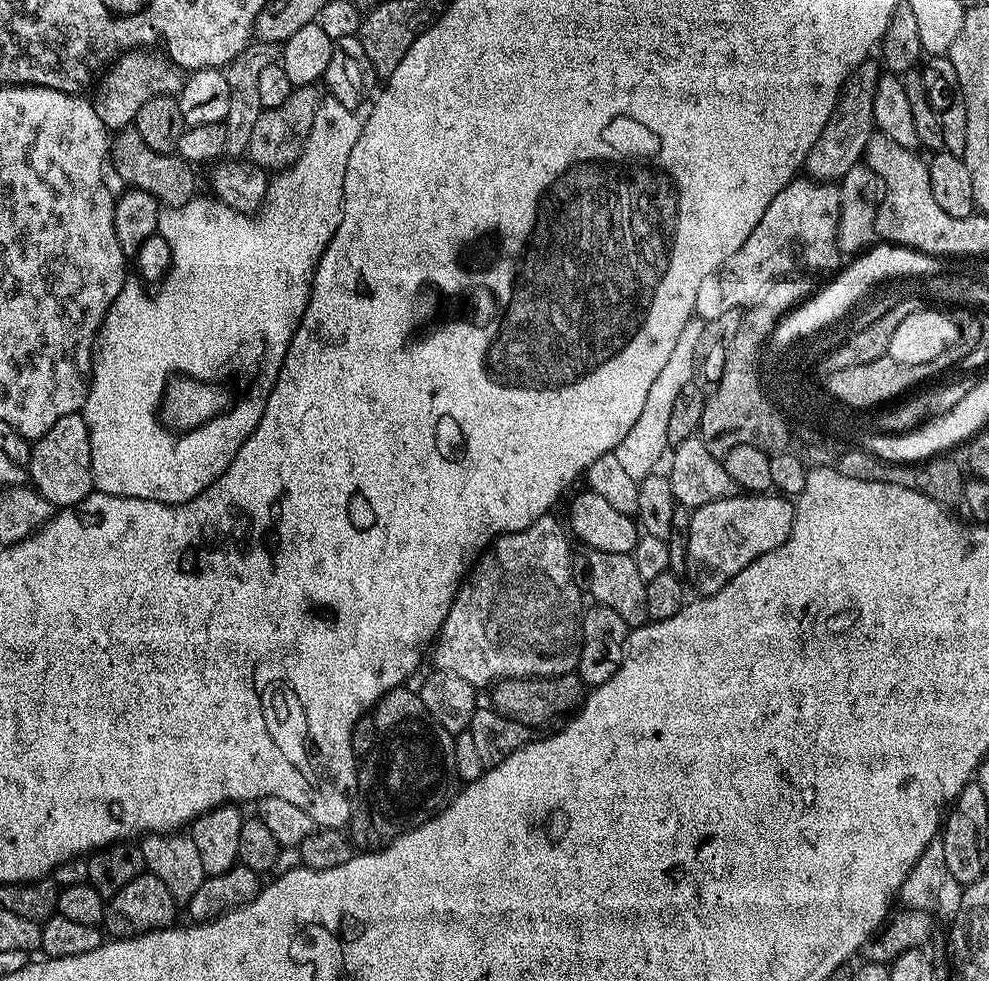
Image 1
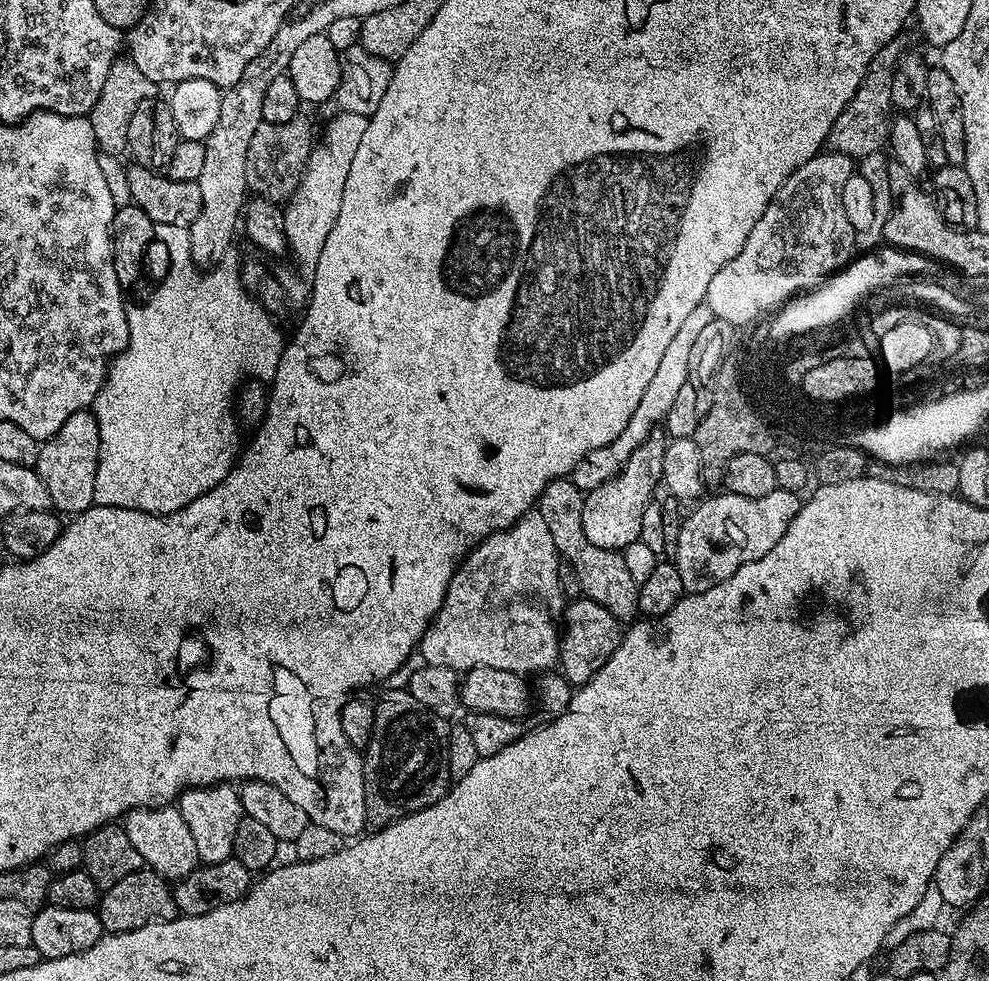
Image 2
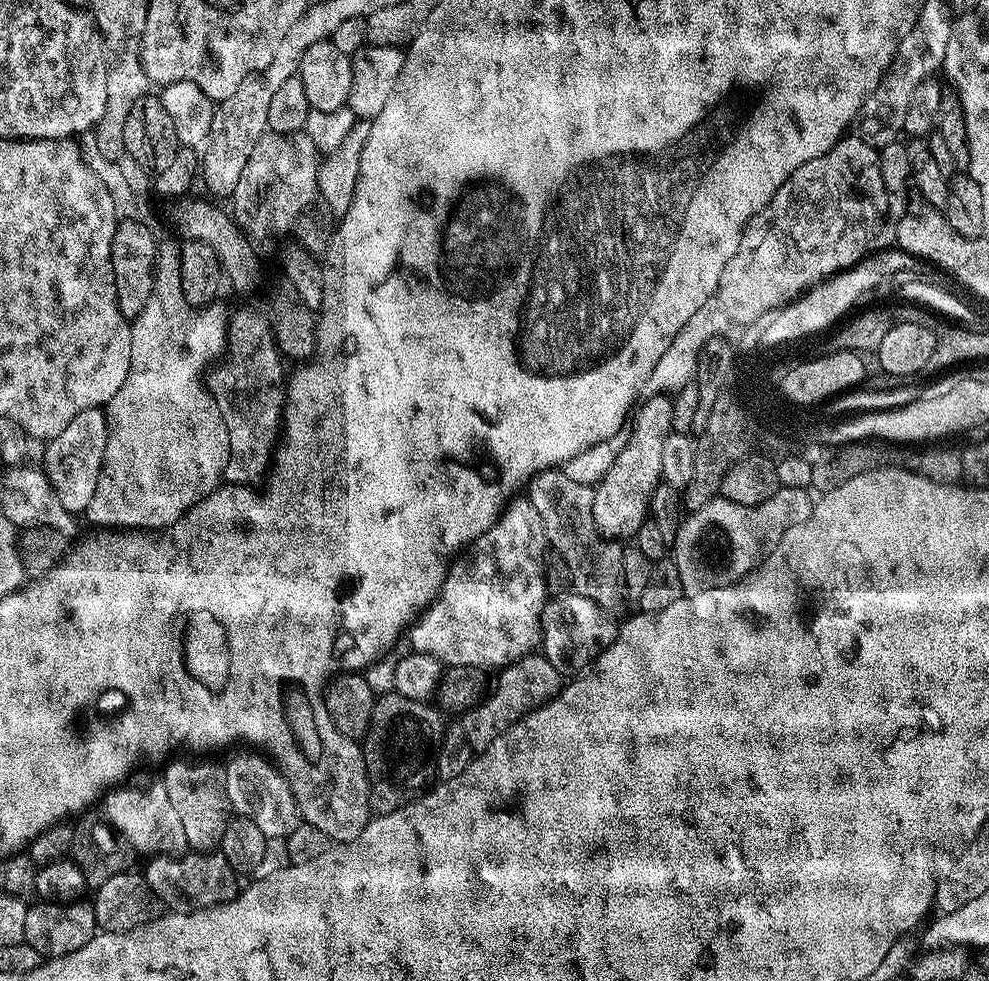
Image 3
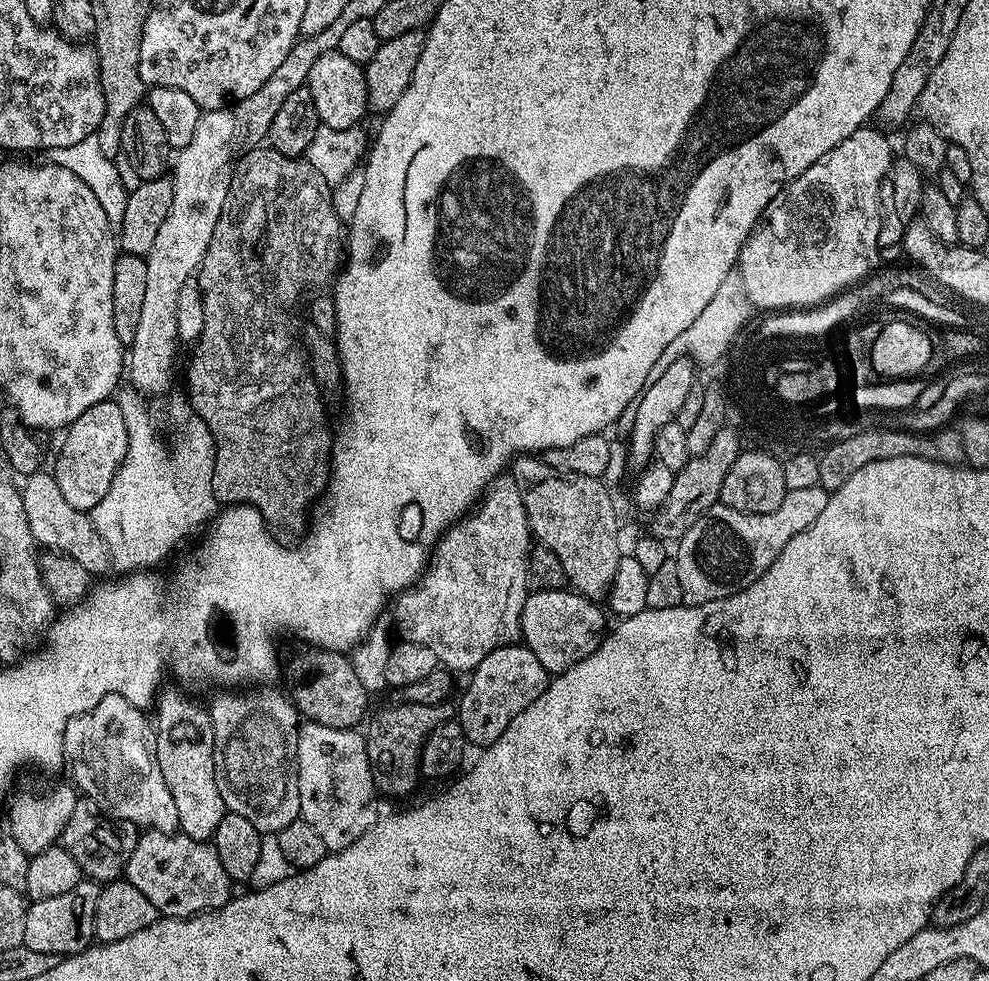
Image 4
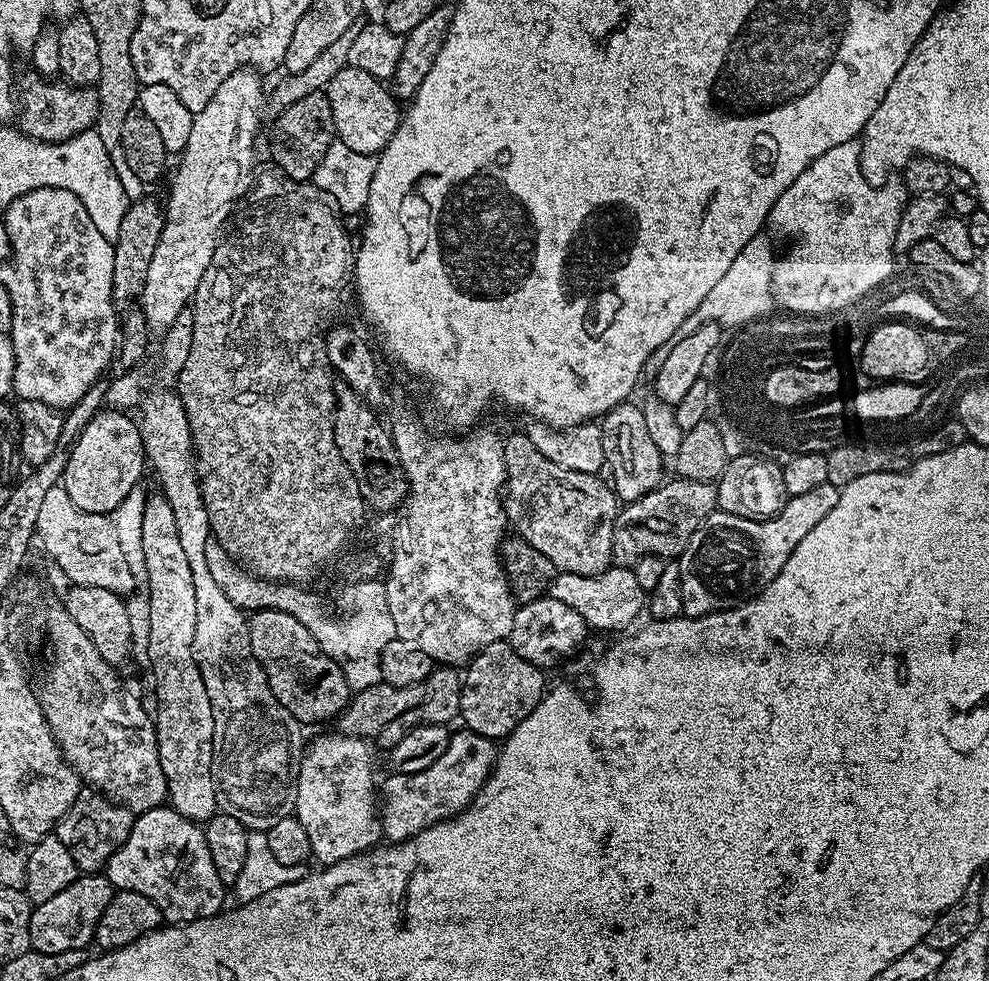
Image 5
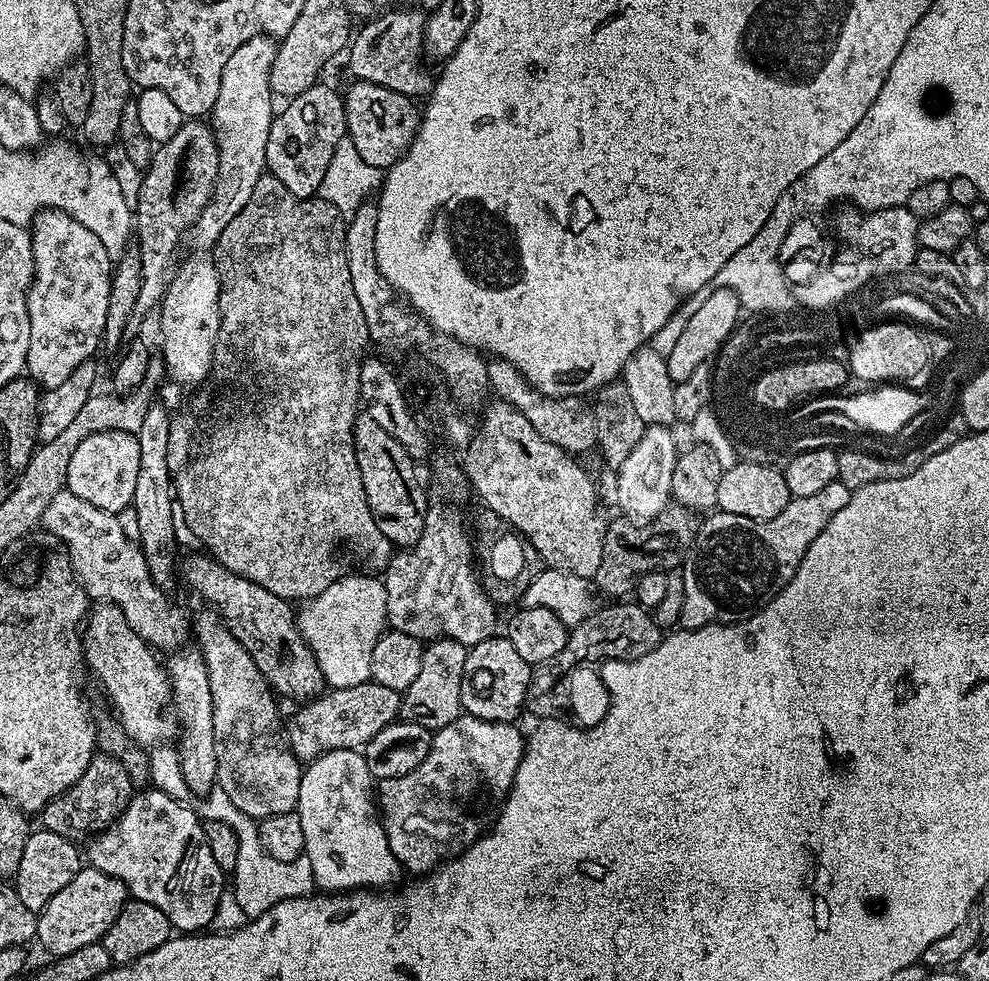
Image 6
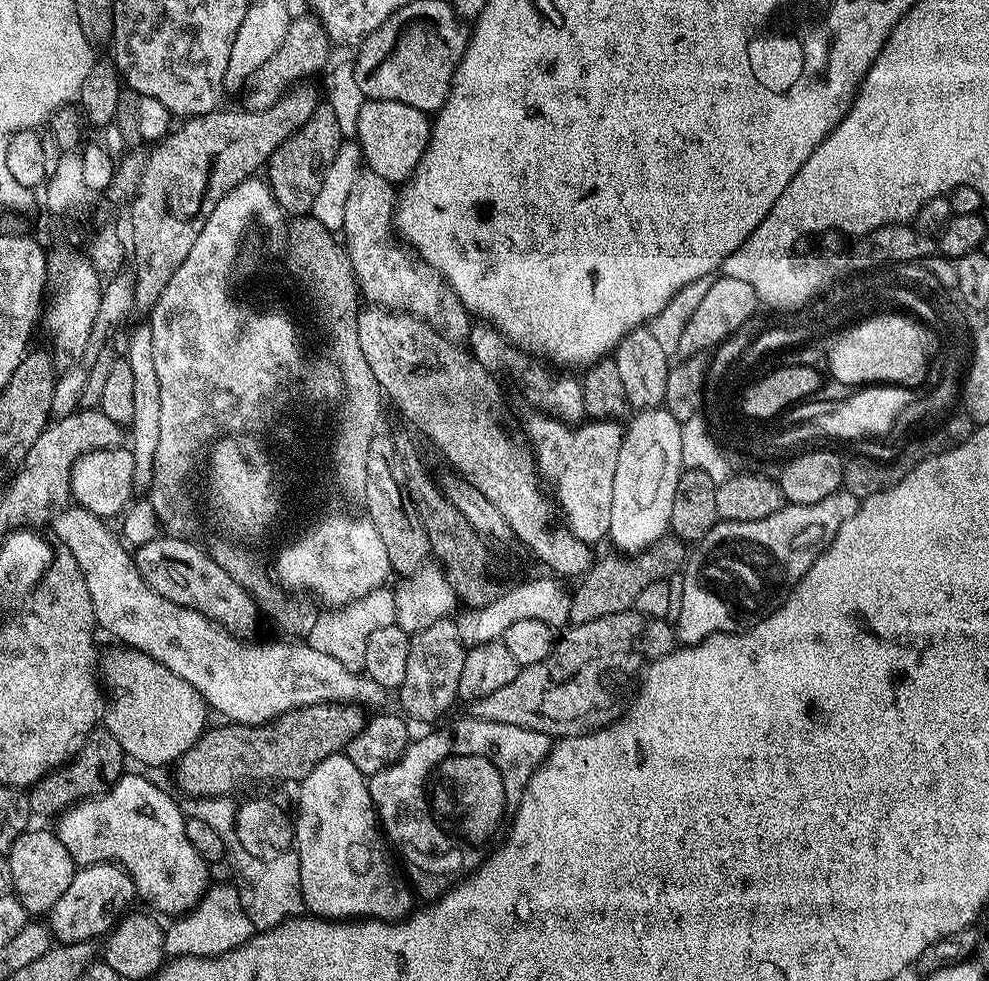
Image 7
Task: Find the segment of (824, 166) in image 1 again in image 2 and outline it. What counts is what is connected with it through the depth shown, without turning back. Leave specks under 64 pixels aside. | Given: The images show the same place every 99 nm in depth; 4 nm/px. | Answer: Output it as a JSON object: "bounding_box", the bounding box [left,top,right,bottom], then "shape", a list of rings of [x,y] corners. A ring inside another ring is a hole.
{"bounding_box":[827,39,902,158],"shape":[[[894,39],[886,46],[882,46],[882,50],[878,50],[878,54],[874,54],[874,62],[870,62],[864,80],[858,86],[854,98],[850,98],[844,112],[838,114],[838,122],[834,122],[834,126],[830,130],[827,147],[831,151],[846,152],[853,158],[859,158],[866,154],[881,151],[889,143],[890,117],[894,112],[892,107],[892,79],[894,78],[896,64],[902,55],[900,43],[899,39]]]}

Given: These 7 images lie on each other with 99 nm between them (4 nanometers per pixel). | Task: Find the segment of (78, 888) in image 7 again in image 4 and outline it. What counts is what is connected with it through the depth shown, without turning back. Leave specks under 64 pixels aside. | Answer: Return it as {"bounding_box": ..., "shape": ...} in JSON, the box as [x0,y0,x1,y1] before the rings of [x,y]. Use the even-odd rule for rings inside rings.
{"bounding_box":[23,879,101,958],"shape":[[[81,879],[80,885],[70,894],[59,895],[58,898],[32,900],[28,904],[26,914],[26,930],[23,947],[38,950],[38,954],[50,954],[67,958],[93,947],[96,940],[96,907],[100,897],[101,885],[87,879]]]}

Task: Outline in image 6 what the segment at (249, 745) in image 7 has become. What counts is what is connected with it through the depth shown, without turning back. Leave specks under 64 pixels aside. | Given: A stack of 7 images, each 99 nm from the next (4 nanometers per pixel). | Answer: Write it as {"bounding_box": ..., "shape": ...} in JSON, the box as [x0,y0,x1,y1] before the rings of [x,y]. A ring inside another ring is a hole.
{"bounding_box":[286,680,402,762],"shape":[[[373,680],[352,688],[329,689],[299,707],[301,709],[293,716],[289,728],[287,725],[286,738],[292,752],[302,762],[311,762],[334,750],[359,751],[386,725],[399,719],[402,707],[401,693]]]}

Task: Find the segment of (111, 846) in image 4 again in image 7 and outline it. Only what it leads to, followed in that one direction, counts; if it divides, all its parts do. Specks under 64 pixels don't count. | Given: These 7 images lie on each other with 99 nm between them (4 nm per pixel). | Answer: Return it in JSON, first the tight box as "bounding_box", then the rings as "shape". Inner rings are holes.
{"bounding_box":[27,727,126,818],"shape":[[[97,727],[96,731],[88,735],[86,742],[80,747],[80,753],[71,762],[48,773],[37,784],[32,785],[27,797],[28,807],[32,809],[33,817],[56,818],[61,812],[73,808],[75,804],[102,795],[125,775],[124,764],[126,765],[126,757],[122,746],[118,746],[118,738],[114,738],[114,734],[110,734],[107,728]]]}

